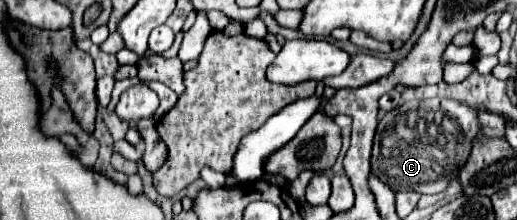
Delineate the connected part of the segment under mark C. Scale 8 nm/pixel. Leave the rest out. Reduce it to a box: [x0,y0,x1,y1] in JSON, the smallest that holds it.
[371,98,481,192]

